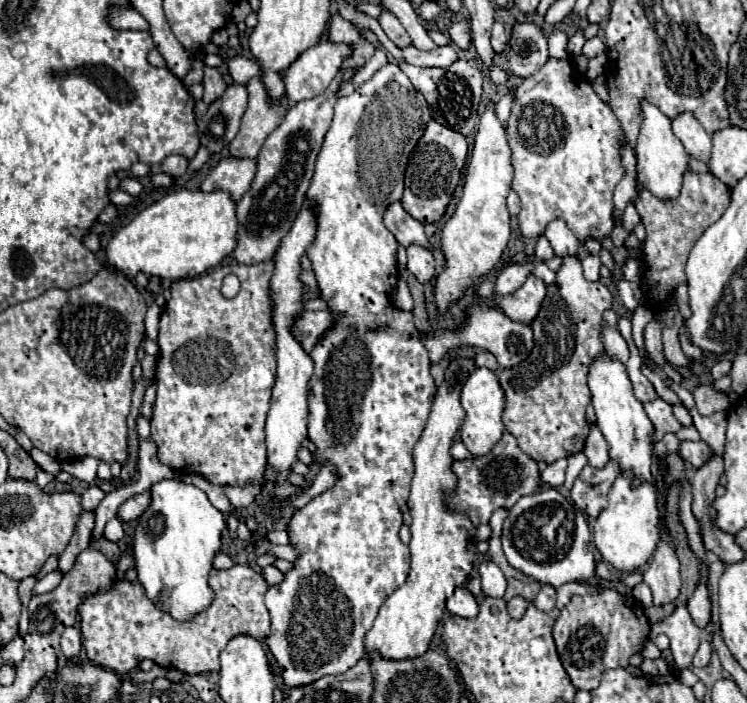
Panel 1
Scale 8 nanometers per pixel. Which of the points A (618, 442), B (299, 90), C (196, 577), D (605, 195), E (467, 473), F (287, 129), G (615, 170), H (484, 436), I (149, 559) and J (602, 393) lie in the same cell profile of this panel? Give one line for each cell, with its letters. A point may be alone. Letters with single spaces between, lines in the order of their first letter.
A J
B
C I
D G
E
F
H

